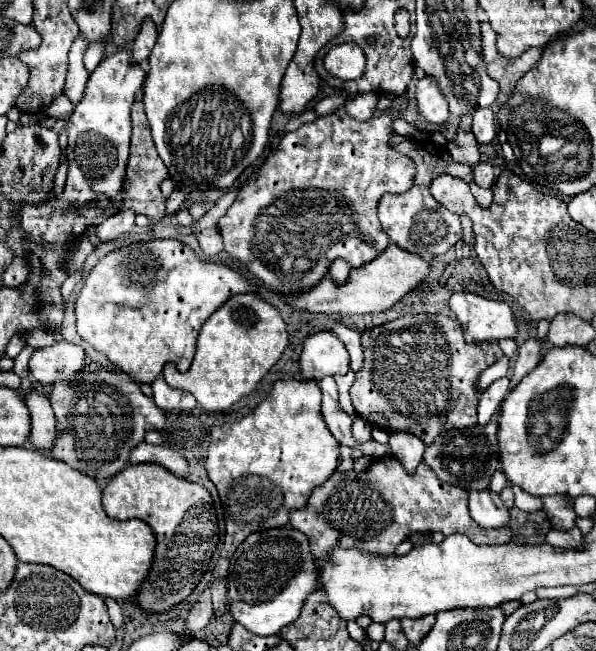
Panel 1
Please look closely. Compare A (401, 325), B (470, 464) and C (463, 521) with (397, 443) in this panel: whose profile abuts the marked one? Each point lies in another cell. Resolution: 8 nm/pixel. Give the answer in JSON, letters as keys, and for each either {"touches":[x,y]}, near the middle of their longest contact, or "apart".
{"A":{"touches":[412,435]},"B":{"touches":[423,453]},"C":{"touches":[404,466]}}

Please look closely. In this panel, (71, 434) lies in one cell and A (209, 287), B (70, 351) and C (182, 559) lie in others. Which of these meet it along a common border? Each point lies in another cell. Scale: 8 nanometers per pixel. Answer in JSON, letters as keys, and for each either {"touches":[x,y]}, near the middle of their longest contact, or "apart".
{"A":{"touches":[123,371]},"B":{"touches":[67,381]},"C":{"touches":[116,473]}}

